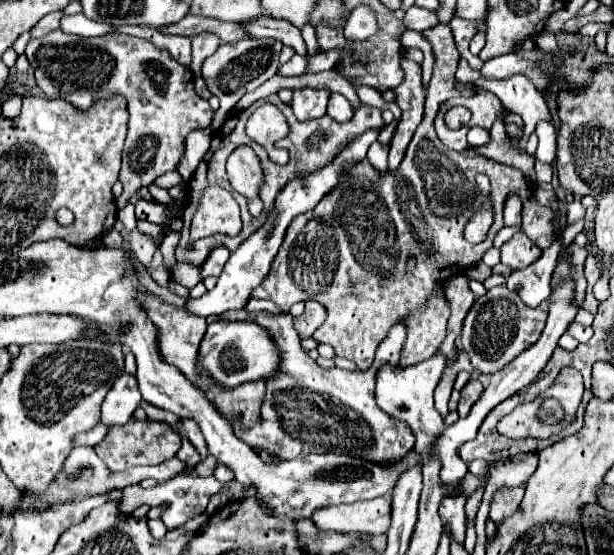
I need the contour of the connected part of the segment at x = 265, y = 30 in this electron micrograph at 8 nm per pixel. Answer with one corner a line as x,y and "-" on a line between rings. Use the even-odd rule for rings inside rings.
259,17
255,21
243,23
243,27
247,29
247,33
251,33
251,37
275,37
283,41
285,45
289,45
291,49
295,49
295,53
307,55
307,45
301,37
301,31
289,25
289,21
281,21
273,17

